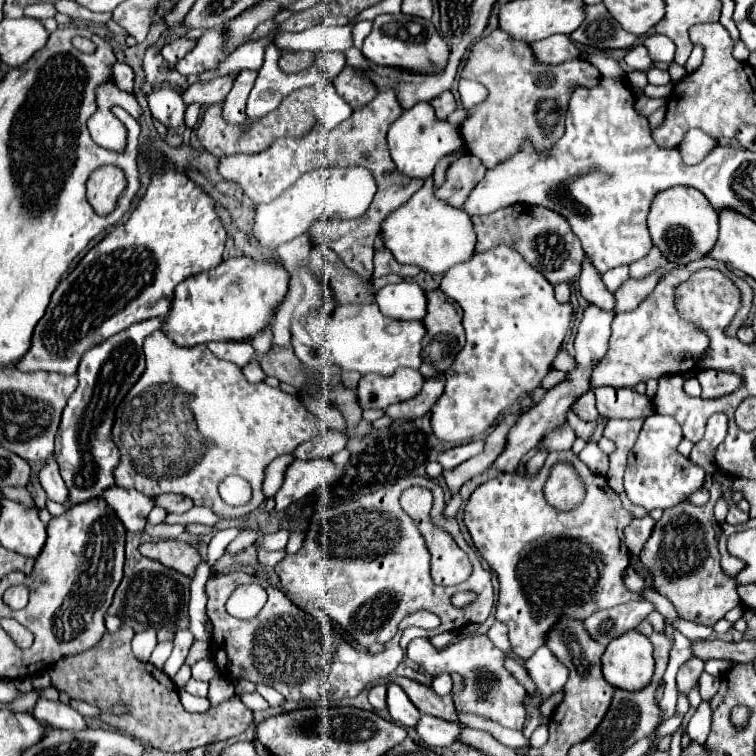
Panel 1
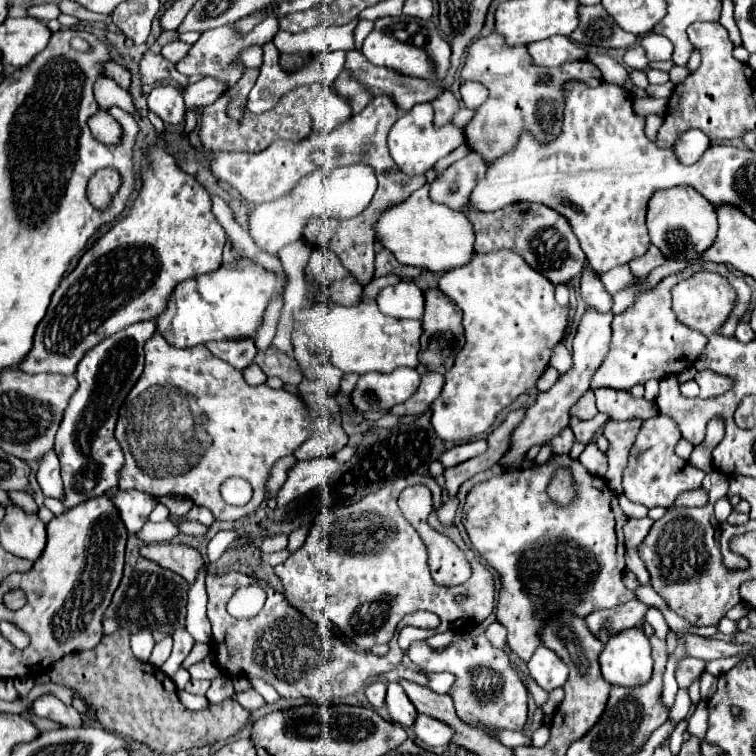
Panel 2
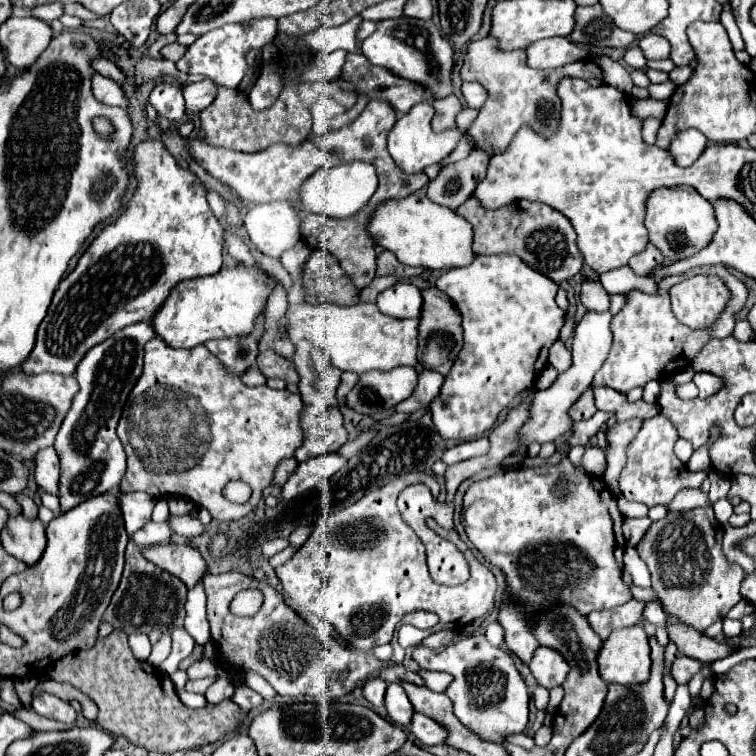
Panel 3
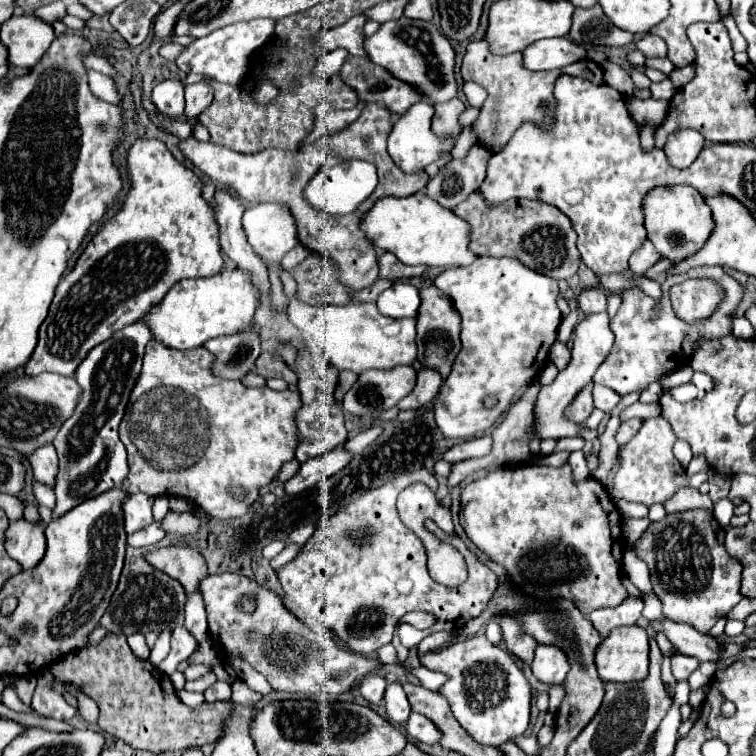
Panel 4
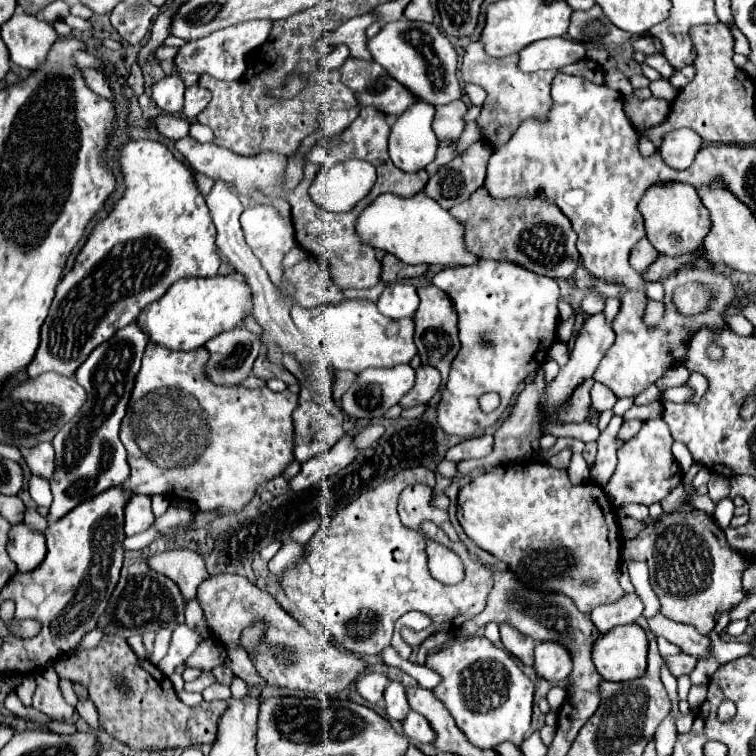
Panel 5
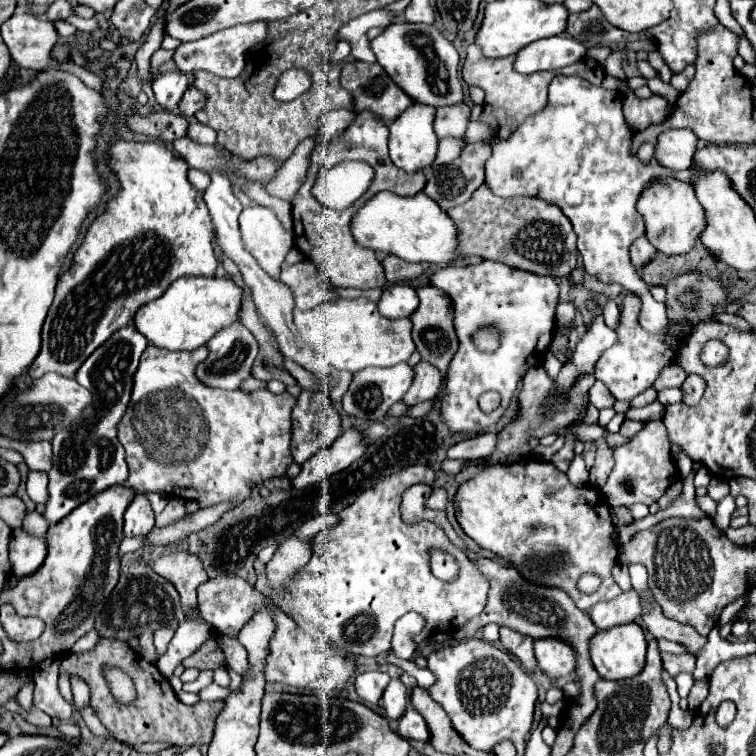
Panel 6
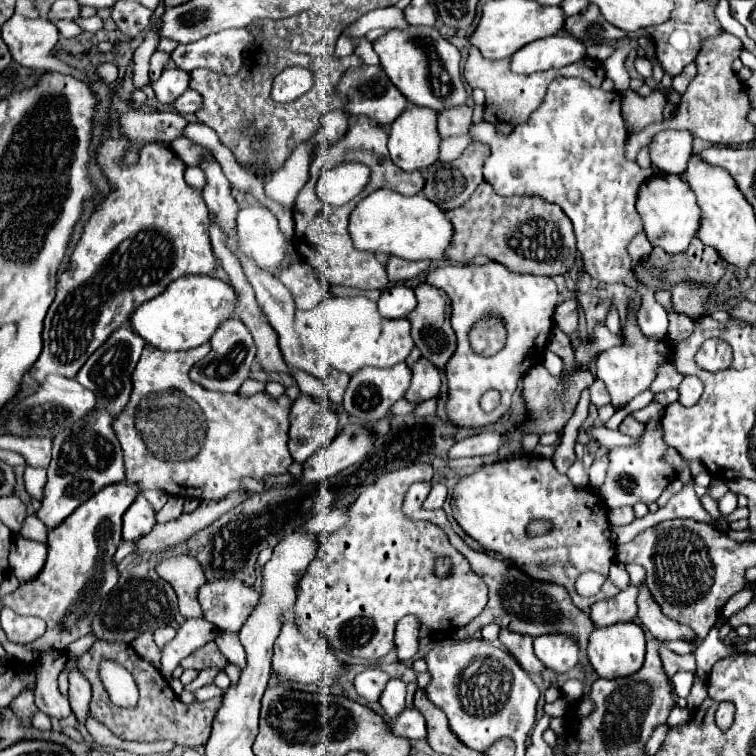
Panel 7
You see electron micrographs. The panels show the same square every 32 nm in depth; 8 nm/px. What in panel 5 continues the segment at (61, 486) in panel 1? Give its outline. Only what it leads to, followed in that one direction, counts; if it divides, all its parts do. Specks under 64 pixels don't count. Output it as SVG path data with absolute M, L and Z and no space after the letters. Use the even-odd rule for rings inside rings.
M38 444L32 452L22 452L26 464L30 466L32 474L50 480L54 474L54 448L50 444Z

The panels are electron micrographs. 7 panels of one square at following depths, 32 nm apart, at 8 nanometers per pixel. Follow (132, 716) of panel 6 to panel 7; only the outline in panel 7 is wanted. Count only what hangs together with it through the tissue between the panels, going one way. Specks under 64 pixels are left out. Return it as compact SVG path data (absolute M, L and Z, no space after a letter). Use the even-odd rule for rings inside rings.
M98 640L86 654L80 658L68 660L68 666L78 668L86 680L92 684L92 702L90 710L92 716L98 718L114 736L122 740L132 740L132 742L156 742L156 740L172 740L174 744L180 746L204 746L210 738L212 730L212 720L222 706L222 700L208 700L208 702L194 702L194 704L182 704L178 696L172 692L170 684L164 680L164 676L146 660L142 660L134 648L126 642L104 642ZM112 658L112 662L122 664L136 680L136 686L140 690L140 698L136 708L116 708L110 702L108 692L104 690L100 676L98 676L98 666L102 660Z

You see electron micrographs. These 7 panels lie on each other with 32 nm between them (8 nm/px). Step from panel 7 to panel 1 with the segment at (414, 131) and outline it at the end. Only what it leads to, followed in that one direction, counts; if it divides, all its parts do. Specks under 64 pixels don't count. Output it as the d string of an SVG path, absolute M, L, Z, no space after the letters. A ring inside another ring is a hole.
M418 102L414 108L404 110L388 130L388 150L390 156L398 168L408 178L422 178L426 180L428 176L434 174L434 168L440 158L446 154L458 150L462 146L462 138L458 134L458 126L452 126L444 120L438 120L434 114L434 108L428 102Z

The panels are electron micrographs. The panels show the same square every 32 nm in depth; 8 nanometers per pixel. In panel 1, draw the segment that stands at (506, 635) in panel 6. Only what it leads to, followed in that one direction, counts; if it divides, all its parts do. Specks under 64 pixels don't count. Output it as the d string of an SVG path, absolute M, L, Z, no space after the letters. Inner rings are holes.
M572 450L564 452L550 452L538 476L528 478L524 474L500 474L498 478L488 480L470 496L466 504L464 522L472 534L472 540L488 562L488 566L496 572L500 582L500 598L496 608L496 620L504 622L510 628L510 642L512 650L522 658L528 660L540 646L546 644L550 628L554 628L562 614L568 614L570 620L586 620L598 610L612 608L618 604L626 604L638 600L640 596L626 588L624 584L624 570L628 568L628 550L624 548L624 522L618 518L614 520L614 510L622 510L622 500L618 492L608 486L608 478L594 474L588 466L574 454ZM556 460L568 460L576 466L584 482L588 484L588 496L578 510L572 512L556 512L548 508L542 488L548 476L548 468Z

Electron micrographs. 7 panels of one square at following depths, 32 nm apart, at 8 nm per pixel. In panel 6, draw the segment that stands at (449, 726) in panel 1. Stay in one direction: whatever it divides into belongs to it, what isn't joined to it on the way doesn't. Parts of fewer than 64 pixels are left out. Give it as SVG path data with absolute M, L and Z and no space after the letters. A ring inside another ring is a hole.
M412 708L398 720L398 734L410 740L420 740L420 742L430 742L430 730L426 720Z

